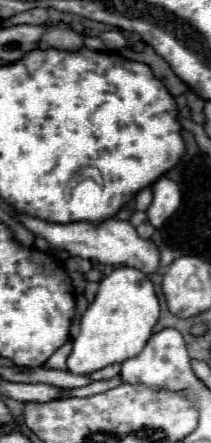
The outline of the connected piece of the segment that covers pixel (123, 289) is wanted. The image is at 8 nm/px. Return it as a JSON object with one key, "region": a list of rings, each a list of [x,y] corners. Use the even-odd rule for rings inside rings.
{"region":[[[134,267],[114,269],[108,277],[104,277],[100,281],[100,289],[96,293],[96,299],[88,305],[86,313],[82,315],[80,335],[72,341],[72,353],[68,355],[68,361],[66,361],[68,371],[74,375],[90,375],[98,369],[112,365],[112,363],[122,363],[130,357],[136,357],[144,349],[144,345],[148,343],[152,329],[158,321],[158,315],[160,315],[160,305],[158,305],[152,281],[142,271],[138,271]]]}

